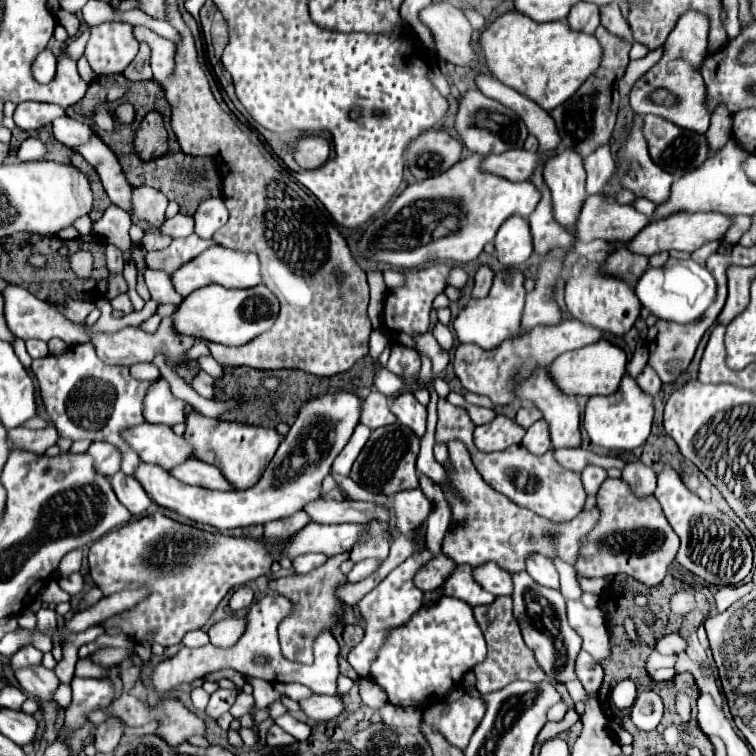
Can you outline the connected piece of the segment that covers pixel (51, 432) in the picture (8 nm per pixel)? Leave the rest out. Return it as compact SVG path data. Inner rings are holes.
M48 426L46 430L14 428L14 430L8 430L8 438L12 442L12 448L16 448L16 450L28 450L28 452L44 454L46 448L56 444L58 432L54 426Z

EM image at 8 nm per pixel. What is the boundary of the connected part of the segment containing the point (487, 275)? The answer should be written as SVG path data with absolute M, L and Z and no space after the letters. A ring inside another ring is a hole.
M480 266L478 272L476 272L476 276L474 276L476 282L474 282L474 288L472 288L470 300L480 300L480 298L484 298L484 296L488 294L490 286L492 286L492 278L494 278L492 270L490 270L488 266Z

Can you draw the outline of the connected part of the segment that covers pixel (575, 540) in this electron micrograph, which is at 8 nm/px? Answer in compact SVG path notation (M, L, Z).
M460 440L448 442L448 460L444 464L444 470L448 474L448 482L442 484L440 488L452 510L452 520L442 540L442 552L456 564L480 566L486 562L496 562L506 572L516 574L526 570L528 556L542 554L552 560L560 558L574 566L576 560L580 558L582 540L598 524L600 518L598 508L594 506L590 510L580 512L570 522L552 524L550 520L536 516L528 508L520 508L518 504L512 504L512 500L500 496L500 492L484 484L482 476L476 472L468 456L468 448L464 448Z

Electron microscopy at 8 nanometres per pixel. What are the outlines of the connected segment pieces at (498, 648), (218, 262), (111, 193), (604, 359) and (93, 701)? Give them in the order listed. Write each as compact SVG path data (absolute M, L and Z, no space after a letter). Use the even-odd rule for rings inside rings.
M510 596L496 598L492 604L477 606L473 608L473 612L478 626L482 628L484 640L488 644L486 660L476 664L476 668L474 668L476 690L480 694L500 690L500 688L504 688L504 686L508 686L510 682L516 682L516 680L528 680L528 682L546 680L544 670L536 664L536 658L532 656L532 650L522 640L518 622L512 616L512 598Z
M210 246L204 250L200 256L194 260L186 262L172 274L174 286L182 296L188 296L190 292L208 286L208 284L220 284L224 288L248 288L248 286L258 286L262 282L260 276L260 260L254 252L240 252L234 248L226 246Z
M92 136L88 142L80 144L76 148L76 152L96 168L96 172L102 180L102 186L104 186L108 198L112 200L112 204L116 204L122 210L126 210L128 214L132 214L130 212L132 186L124 178L124 172L118 164L114 152L98 136Z
M600 340L596 344L584 346L580 350L572 350L572 352L564 352L562 356L558 356L552 366L550 366L550 374L554 378L554 382L564 388L564 392L572 394L572 396L610 396L612 392L616 392L620 388L620 380L626 374L626 354L622 348L610 344L608 340Z
M75 676L70 686L72 704L70 704L70 712L66 712L66 724L62 728L64 738L72 736L78 728L84 726L86 712L108 706L116 696L112 680Z

